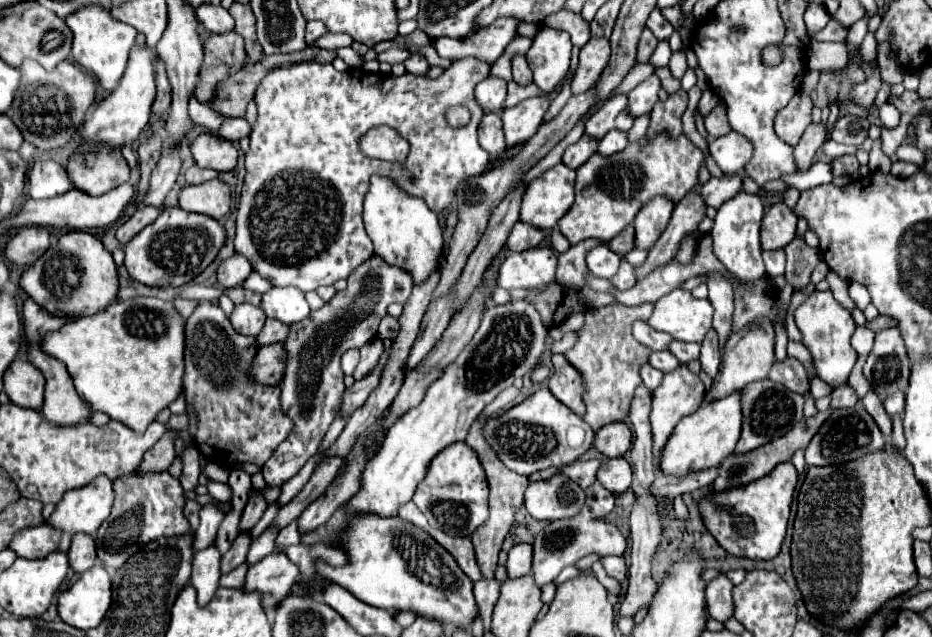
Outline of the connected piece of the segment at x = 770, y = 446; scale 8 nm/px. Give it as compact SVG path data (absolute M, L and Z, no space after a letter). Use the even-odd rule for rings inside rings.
M818 412L814 418L800 420L800 422L796 424L796 428L790 430L790 432L786 432L786 436L782 436L782 438L776 438L776 440L772 440L772 442L768 442L768 444L764 444L764 446L760 446L760 448L754 448L752 452L730 454L730 456L722 462L724 466L720 464L720 468L718 468L718 478L712 482L712 488L714 488L716 492L724 492L724 490L730 490L730 488L746 486L746 484L750 484L750 482L754 482L754 480L758 480L758 478L770 474L780 462L788 462L796 450L804 450L804 448L810 444L812 436L814 436L814 434L820 430L820 426L826 422L828 416L830 416L830 412Z

